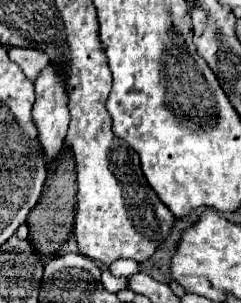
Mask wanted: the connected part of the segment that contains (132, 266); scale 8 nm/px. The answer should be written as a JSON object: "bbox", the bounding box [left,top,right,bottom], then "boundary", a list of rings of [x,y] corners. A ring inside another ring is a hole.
{"bbox":[110,259,142,277],"boundary":[[[122,259],[122,261],[116,261],[116,263],[112,263],[110,267],[110,273],[112,275],[126,275],[126,277],[130,277],[130,275],[134,275],[134,273],[140,273],[142,271],[142,267],[140,267],[140,263],[138,261],[132,261],[132,259]]]}

